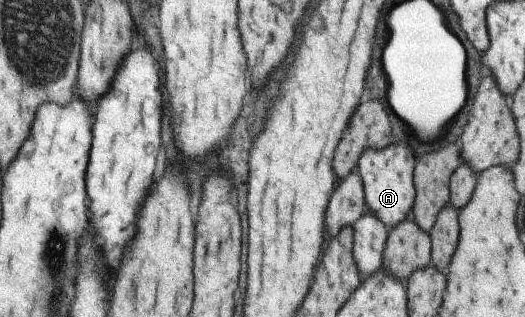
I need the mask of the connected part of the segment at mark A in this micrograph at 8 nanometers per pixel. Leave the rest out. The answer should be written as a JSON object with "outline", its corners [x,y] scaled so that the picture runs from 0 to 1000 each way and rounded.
{"outline":[[[747,451],[730,473],[695,473],[682,498],[678,536],[691,584],[697,662],[739,726],[779,685],[790,625],[789,517],[790,492],[775,461]]]}

